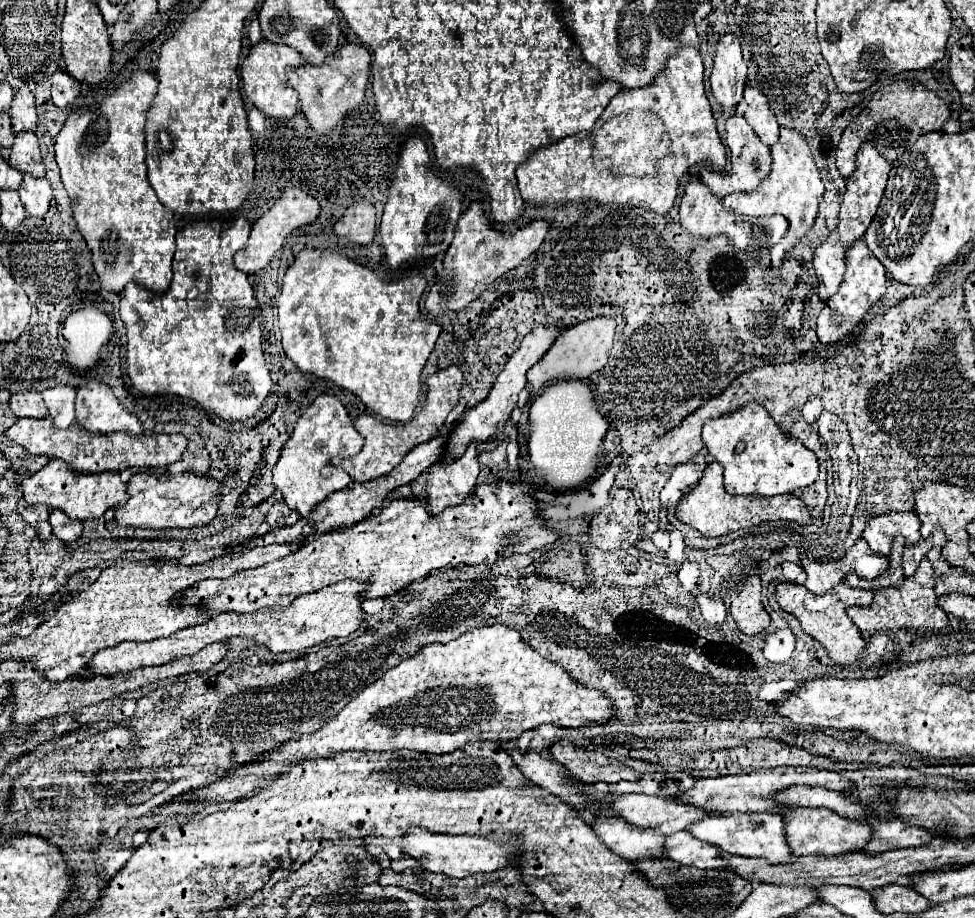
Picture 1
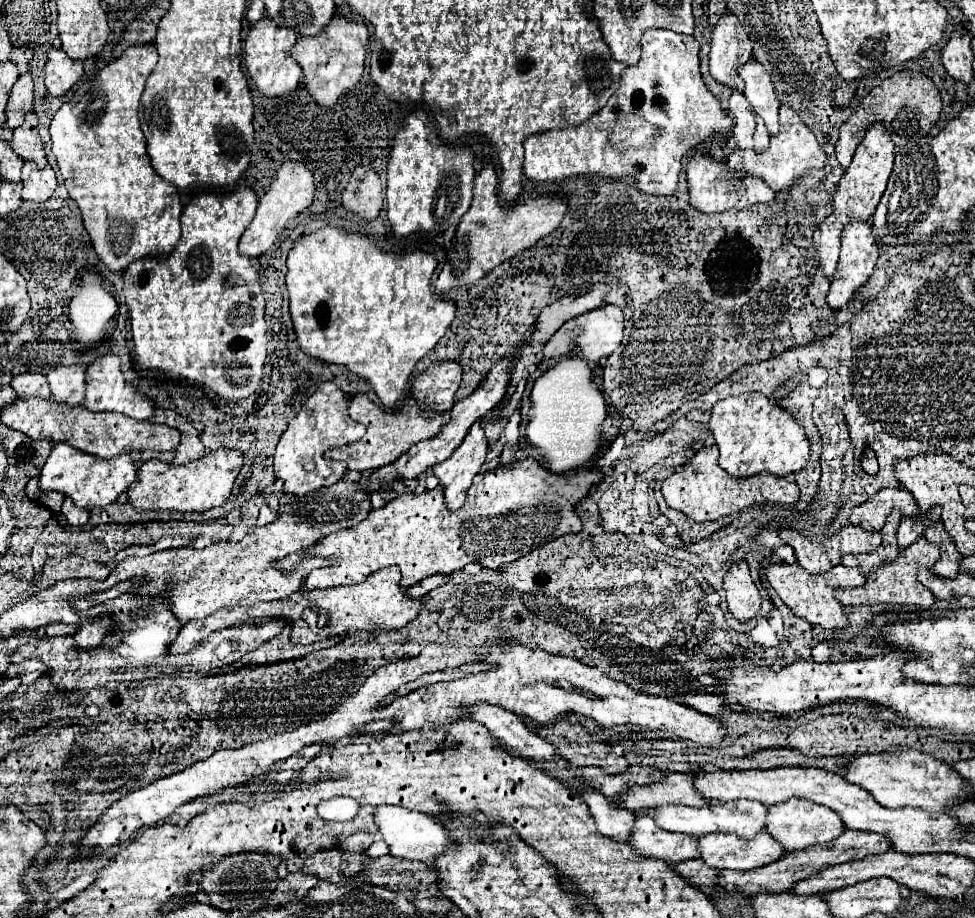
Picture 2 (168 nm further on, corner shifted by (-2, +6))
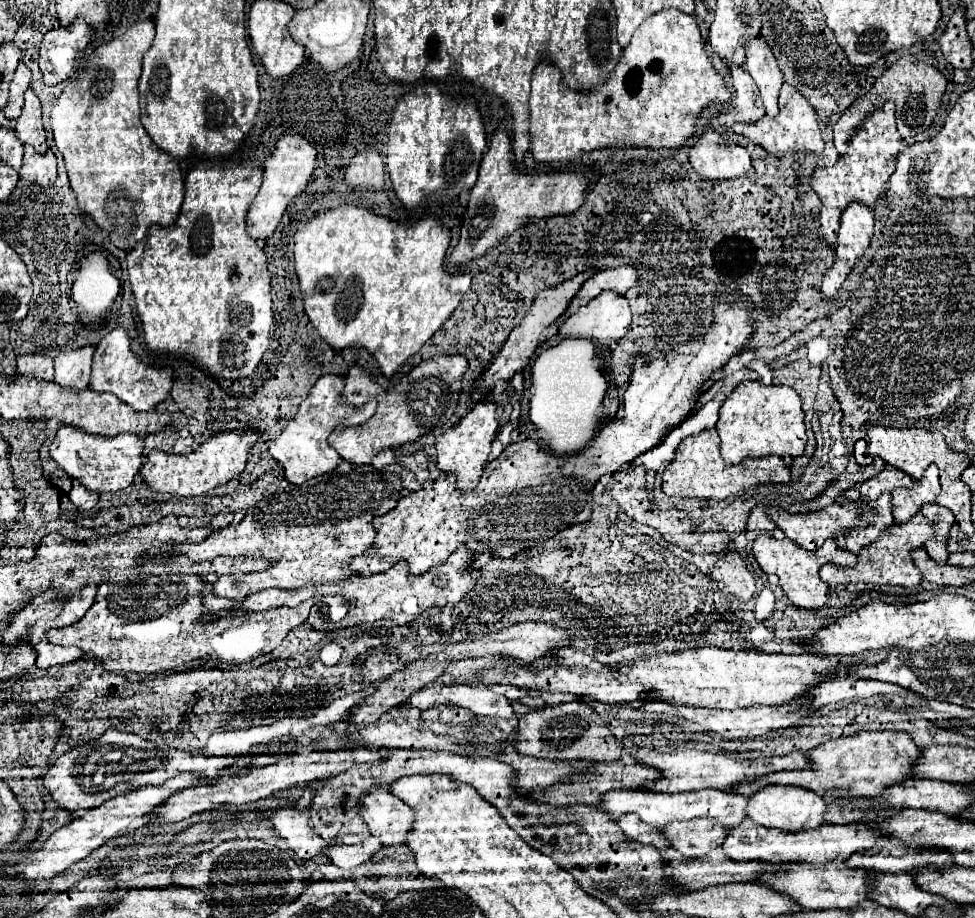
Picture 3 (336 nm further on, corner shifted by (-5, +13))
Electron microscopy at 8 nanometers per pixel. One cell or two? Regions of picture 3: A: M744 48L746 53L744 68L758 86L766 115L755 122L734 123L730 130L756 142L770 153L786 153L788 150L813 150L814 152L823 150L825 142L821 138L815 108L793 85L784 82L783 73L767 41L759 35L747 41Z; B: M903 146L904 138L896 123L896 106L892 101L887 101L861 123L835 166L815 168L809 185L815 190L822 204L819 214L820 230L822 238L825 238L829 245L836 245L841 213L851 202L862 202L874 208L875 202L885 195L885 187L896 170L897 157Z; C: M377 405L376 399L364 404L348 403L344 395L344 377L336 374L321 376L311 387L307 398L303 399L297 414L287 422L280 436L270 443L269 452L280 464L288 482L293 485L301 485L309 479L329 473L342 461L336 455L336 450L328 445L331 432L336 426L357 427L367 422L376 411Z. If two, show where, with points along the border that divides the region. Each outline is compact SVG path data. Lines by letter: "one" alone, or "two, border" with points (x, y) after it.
A: two, border (784, 82), (777, 96), (778, 111), (776, 115), (774, 117), (765, 115)
B: one
C: one

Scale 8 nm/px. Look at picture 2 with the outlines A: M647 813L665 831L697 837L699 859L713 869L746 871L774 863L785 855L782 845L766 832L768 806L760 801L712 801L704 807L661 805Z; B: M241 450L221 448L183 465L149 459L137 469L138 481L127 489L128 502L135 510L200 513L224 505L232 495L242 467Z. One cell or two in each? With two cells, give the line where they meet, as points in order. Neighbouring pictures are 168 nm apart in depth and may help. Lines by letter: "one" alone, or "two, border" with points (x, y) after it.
A: two, border (765, 832), (760, 831), (749, 840), (729, 832), (718, 831), (697, 837)
B: one

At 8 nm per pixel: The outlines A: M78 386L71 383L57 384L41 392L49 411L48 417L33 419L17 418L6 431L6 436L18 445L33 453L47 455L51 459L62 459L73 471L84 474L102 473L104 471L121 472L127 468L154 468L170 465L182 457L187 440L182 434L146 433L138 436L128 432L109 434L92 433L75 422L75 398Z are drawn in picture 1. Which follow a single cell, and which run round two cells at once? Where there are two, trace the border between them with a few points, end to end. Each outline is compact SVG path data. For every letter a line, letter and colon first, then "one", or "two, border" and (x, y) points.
A: two, border (49, 415), (53, 423), (59, 428), (66, 428), (75, 423)

